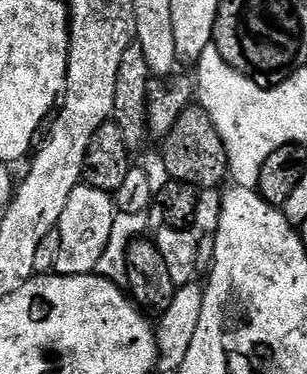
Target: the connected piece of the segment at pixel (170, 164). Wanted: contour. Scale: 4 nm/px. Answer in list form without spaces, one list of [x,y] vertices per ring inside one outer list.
[[[192,103],[182,111],[166,138],[162,140],[161,159],[170,180],[192,184],[198,190],[213,189],[222,186],[228,178],[228,155],[225,153],[224,142],[213,125],[212,118],[205,113],[203,107]]]

